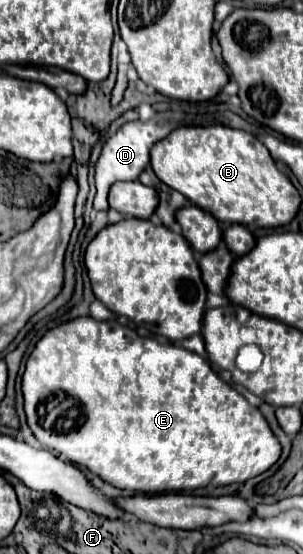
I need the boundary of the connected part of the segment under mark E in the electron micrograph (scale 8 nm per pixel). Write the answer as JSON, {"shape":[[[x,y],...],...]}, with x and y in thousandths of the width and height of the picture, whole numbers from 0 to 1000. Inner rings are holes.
{"shape":[[[257,572],[244,579],[205,583],[178,594],[165,594],[112,626],[86,652],[86,666],[73,677],[73,713],[79,713],[79,745],[92,756],[92,771],[106,774],[112,789],[191,818],[191,825],[251,836],[264,843],[284,843],[350,872],[389,879],[389,883],[422,883],[449,890],[541,890],[541,886],[607,886],[607,883],[653,883],[680,875],[759,875],[759,872],[799,872],[825,861],[845,861],[891,847],[931,810],[904,782],[891,778],[878,756],[865,745],[832,735],[772,699],[739,691],[719,673],[693,662],[693,655],[601,626],[581,623],[528,623],[515,612],[495,608],[462,608],[449,597],[389,587],[383,579],[310,579],[304,572]]]}

